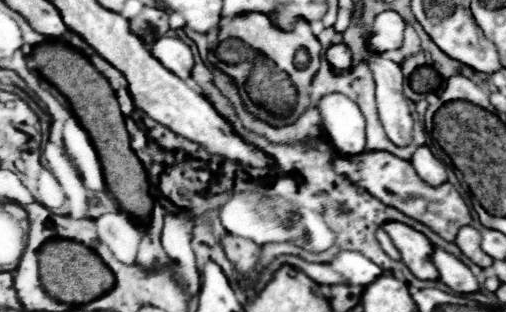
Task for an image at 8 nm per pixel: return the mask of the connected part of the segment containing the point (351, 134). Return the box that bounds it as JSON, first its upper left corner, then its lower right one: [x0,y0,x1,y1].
[320,94,366,156]

